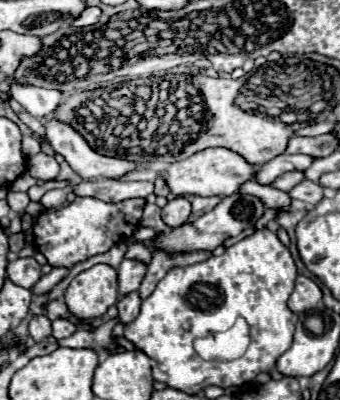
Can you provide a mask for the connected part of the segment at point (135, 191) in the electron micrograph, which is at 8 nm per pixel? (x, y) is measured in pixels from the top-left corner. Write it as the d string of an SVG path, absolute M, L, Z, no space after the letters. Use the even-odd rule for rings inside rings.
M95 179L83 181L73 189L79 197L97 197L101 201L125 201L131 197L147 197L153 193L151 181L119 181L119 179Z

